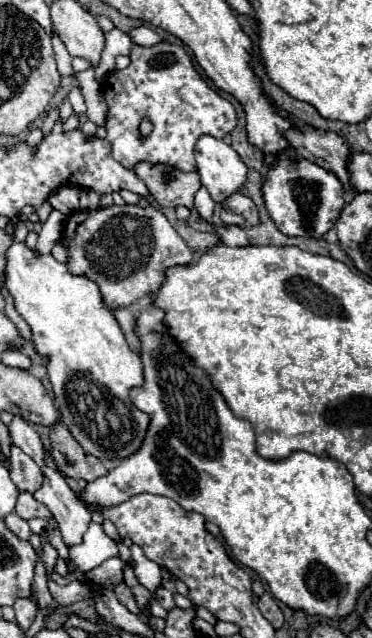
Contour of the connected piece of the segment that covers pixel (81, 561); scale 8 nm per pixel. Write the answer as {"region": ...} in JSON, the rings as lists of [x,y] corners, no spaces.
{"region":[[[90,523],[88,531],[84,533],[84,539],[80,545],[70,545],[68,547],[70,557],[66,559],[68,573],[80,571],[80,573],[90,573],[104,561],[118,557],[118,543],[110,539],[100,523]]]}

